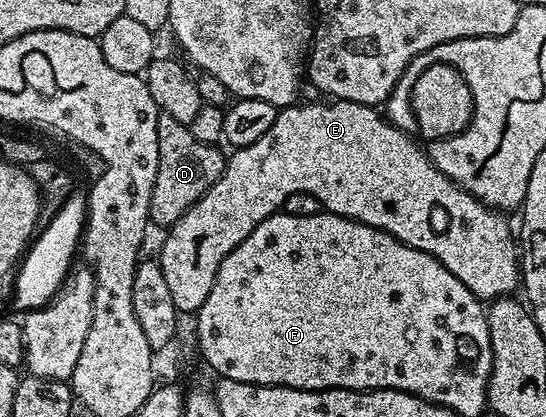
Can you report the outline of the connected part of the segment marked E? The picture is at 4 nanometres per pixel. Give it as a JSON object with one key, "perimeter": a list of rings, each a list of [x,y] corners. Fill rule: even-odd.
{"perimeter":[[[347,100],[322,102],[326,104],[302,103],[295,102],[289,108],[281,109],[276,122],[272,122],[270,129],[262,137],[256,138],[256,142],[252,142],[252,146],[233,149],[229,153],[224,174],[220,174],[216,183],[165,233],[167,236],[166,241],[162,244],[160,263],[164,270],[164,279],[168,281],[168,291],[172,294],[172,302],[178,307],[179,313],[190,312],[190,314],[194,314],[197,313],[200,306],[204,306],[204,298],[208,298],[208,290],[212,290],[212,282],[216,282],[216,270],[220,270],[220,262],[224,262],[224,258],[228,258],[228,254],[232,254],[232,250],[236,250],[236,246],[240,246],[240,242],[244,242],[244,238],[248,238],[248,234],[252,234],[252,230],[256,230],[256,226],[260,226],[260,222],[264,222],[264,218],[273,216],[275,212],[279,211],[284,198],[288,198],[288,194],[296,194],[297,192],[312,194],[327,212],[344,218],[352,218],[356,222],[367,224],[373,228],[382,228],[400,242],[404,242],[416,250],[424,250],[428,254],[432,254],[445,268],[452,270],[452,274],[456,274],[456,278],[460,278],[460,282],[464,282],[464,286],[468,286],[468,290],[472,290],[472,294],[483,302],[493,302],[499,298],[509,297],[513,293],[510,291],[519,287],[520,252],[516,247],[515,233],[514,236],[510,233],[510,224],[502,217],[505,215],[499,209],[490,208],[483,200],[478,200],[472,194],[468,194],[456,182],[449,180],[443,172],[436,170],[436,166],[430,160],[425,147],[421,143],[418,145],[410,132],[397,128],[395,124],[386,119],[377,107],[368,104],[348,102]]]}

